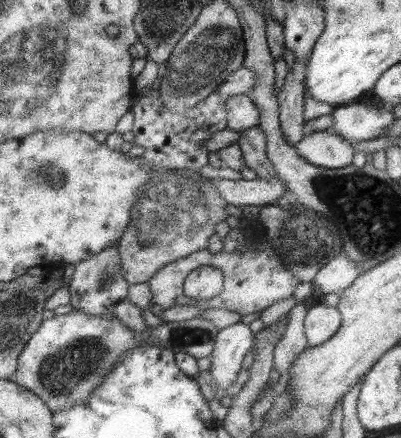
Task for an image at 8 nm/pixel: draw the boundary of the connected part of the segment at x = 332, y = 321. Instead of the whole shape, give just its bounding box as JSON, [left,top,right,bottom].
[303,305,340,348]

